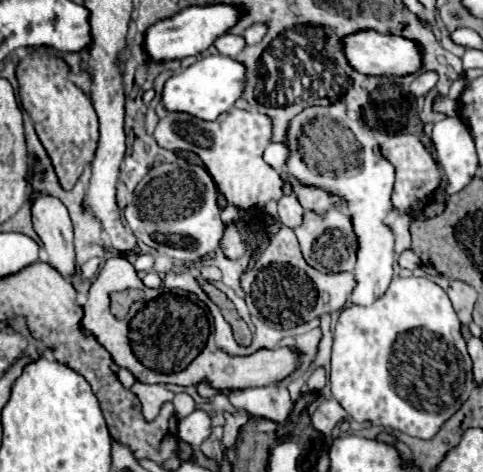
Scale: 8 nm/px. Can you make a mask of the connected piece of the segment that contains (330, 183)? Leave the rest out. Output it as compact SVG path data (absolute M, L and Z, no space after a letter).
M344 102L332 106L310 106L292 118L286 134L288 146L288 176L304 182L304 186L320 186L328 194L336 194L348 210L354 234L358 238L358 258L354 268L356 286L352 290L352 304L368 306L376 302L392 280L392 266L396 260L394 234L384 222L392 214L394 166L380 154L378 138L360 122L348 118Z

